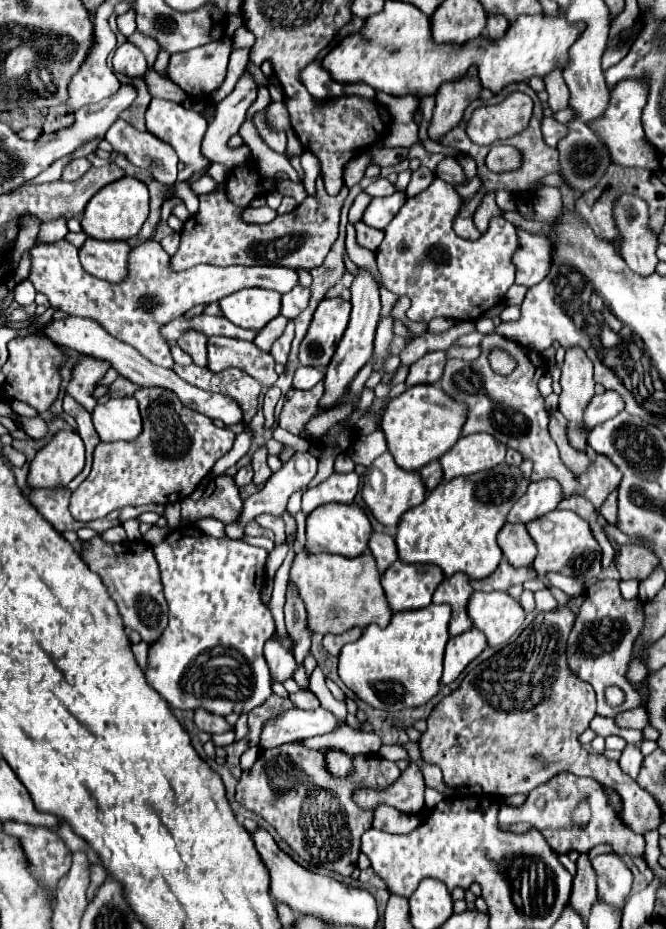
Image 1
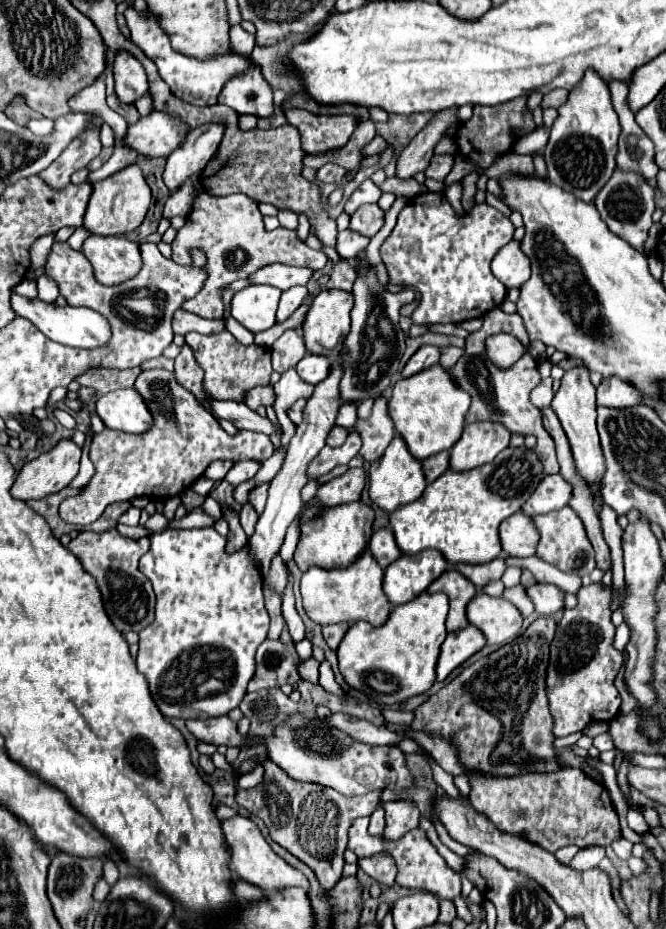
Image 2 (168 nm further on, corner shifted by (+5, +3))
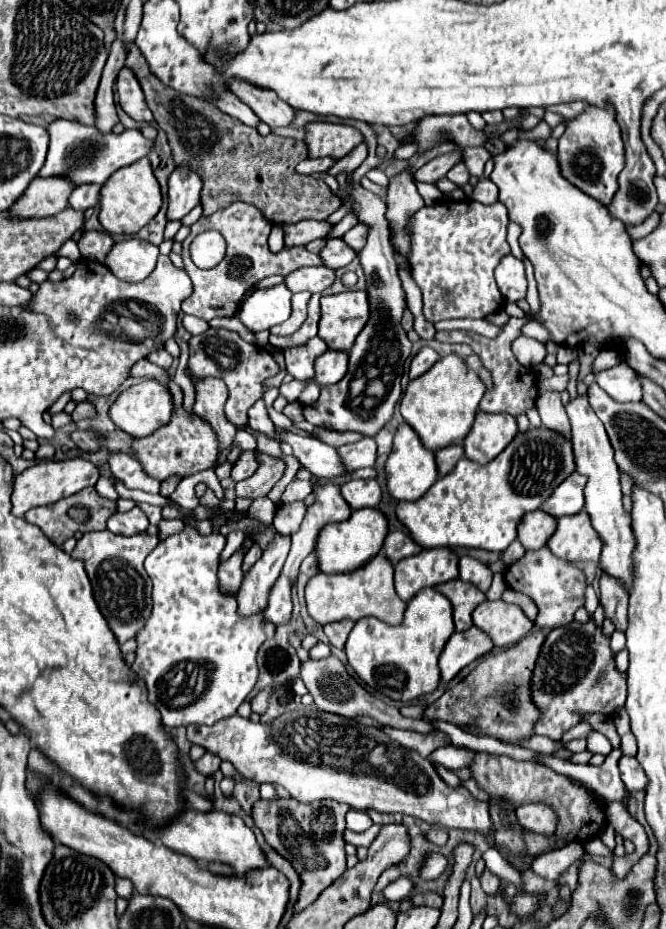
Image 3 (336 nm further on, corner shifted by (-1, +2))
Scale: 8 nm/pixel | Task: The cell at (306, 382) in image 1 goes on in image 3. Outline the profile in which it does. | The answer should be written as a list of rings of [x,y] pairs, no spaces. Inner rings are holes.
[[[327,351],[315,361],[315,381],[321,387],[339,383],[345,373],[347,373],[347,353],[345,351]]]

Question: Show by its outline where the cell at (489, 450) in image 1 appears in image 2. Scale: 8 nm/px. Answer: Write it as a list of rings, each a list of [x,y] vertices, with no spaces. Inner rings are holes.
[[[473,422],[467,424],[457,444],[449,450],[449,466],[455,472],[473,470],[493,458],[509,446],[509,432],[503,424],[493,422]]]

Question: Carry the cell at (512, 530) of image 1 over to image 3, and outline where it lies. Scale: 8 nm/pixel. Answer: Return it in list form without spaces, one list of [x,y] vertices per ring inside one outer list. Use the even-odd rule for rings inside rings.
[[[531,511],[519,523],[519,541],[525,549],[541,549],[549,537],[555,533],[557,519],[547,515],[545,511]]]

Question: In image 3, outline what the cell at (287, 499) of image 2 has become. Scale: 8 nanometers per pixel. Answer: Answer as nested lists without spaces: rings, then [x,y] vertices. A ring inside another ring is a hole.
[[[275,535],[275,541],[269,545],[269,549],[263,553],[263,557],[251,567],[251,571],[245,575],[243,585],[237,593],[239,603],[239,615],[255,615],[255,611],[265,611],[267,597],[271,587],[275,585],[283,563],[289,553],[291,539],[285,535]]]

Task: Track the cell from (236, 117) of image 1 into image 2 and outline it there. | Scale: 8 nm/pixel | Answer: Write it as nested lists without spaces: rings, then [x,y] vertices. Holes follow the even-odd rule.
[[[221,122],[197,126],[189,132],[185,144],[167,158],[163,180],[171,192],[177,190],[193,172],[199,172],[207,166],[221,144],[223,130],[225,128],[221,126]]]

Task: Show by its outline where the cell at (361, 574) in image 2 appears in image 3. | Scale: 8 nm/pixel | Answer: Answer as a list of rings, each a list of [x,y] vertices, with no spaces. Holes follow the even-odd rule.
[[[383,551],[373,561],[369,561],[367,565],[363,565],[353,573],[317,573],[315,577],[309,579],[305,587],[305,601],[309,615],[321,625],[341,619],[357,621],[359,617],[367,617],[367,615],[373,615],[389,625],[399,625],[403,621],[403,613],[407,605],[395,593],[393,565],[383,555]]]

